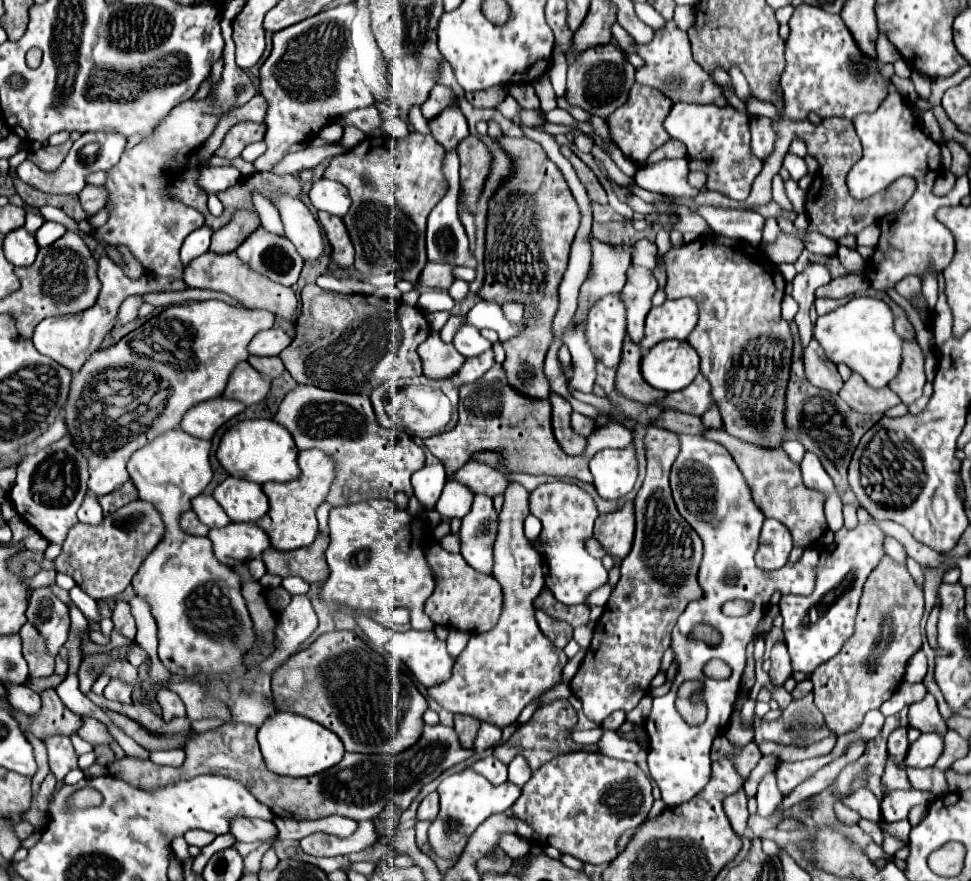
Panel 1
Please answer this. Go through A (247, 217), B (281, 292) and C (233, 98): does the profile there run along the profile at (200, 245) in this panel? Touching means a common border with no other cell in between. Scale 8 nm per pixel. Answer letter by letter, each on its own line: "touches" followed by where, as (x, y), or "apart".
A: touches (210, 239)
B: touches (196, 256)
C: touches (183, 243)

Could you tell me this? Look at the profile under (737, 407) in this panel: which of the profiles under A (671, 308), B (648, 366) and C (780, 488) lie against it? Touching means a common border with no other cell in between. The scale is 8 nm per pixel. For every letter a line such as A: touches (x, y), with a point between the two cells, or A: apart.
A: touches (697, 308)
B: touches (698, 354)
C: touches (749, 441)

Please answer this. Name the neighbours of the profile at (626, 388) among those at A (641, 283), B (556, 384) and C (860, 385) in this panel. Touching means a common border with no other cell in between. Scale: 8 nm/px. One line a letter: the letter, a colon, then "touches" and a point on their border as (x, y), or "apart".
A: touches (630, 339)
B: apart
C: apart

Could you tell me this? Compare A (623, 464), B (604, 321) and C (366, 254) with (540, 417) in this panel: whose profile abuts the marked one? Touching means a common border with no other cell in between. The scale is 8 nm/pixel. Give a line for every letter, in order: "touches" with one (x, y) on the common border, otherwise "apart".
A: touches (600, 450)
B: apart
C: apart

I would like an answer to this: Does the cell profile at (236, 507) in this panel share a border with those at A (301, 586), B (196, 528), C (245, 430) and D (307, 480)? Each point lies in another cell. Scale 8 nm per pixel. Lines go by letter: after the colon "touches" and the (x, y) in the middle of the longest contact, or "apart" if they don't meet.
A: apart
B: apart
C: touches (245, 480)
D: touches (268, 503)

